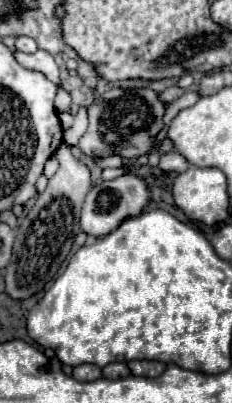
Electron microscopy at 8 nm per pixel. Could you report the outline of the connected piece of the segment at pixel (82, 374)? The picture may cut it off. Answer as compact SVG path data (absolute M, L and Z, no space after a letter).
M81 364L81 366L75 366L73 378L81 380L81 382L97 380L97 378L101 378L101 368L99 368L99 366L93 366L93 364Z

